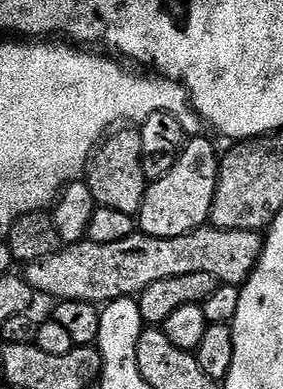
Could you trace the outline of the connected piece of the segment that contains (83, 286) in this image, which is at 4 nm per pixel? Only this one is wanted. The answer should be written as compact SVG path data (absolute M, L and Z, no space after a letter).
M206 225L187 233L183 237L151 237L135 233L112 245L99 245L82 241L62 246L51 257L40 259L24 268L23 278L38 296L50 295L53 301L87 301L104 305L116 299L140 296L147 285L155 281L167 281L167 277L187 277L187 273L211 273L221 285L244 285L250 273L257 268L261 256L263 239L255 231L228 231L222 227Z

